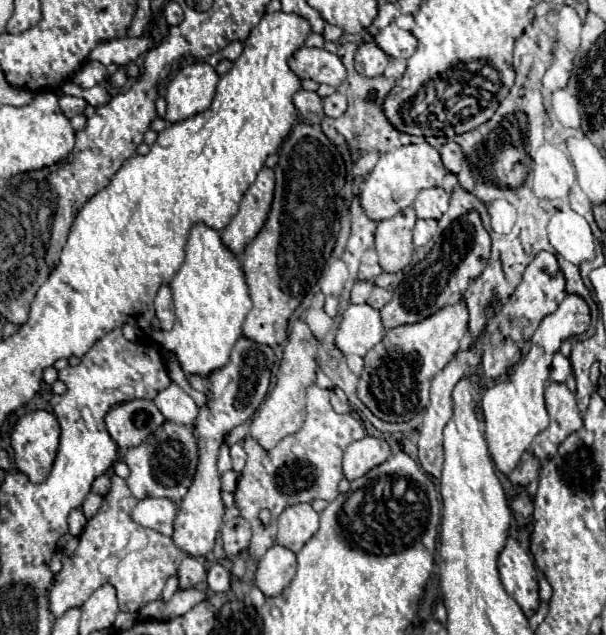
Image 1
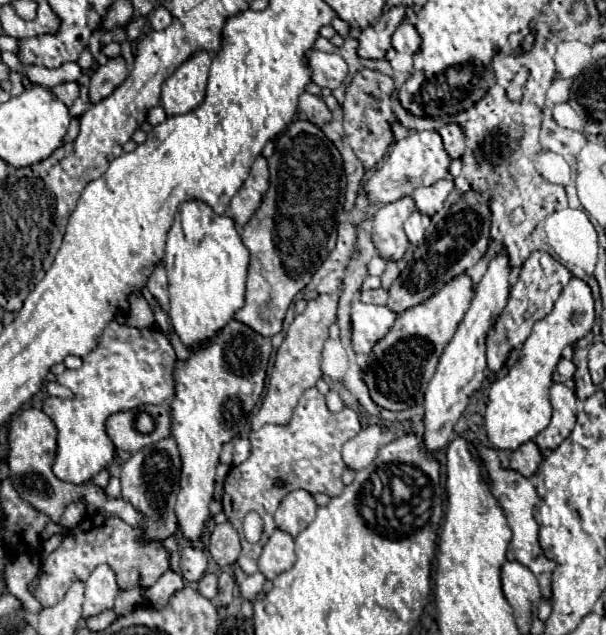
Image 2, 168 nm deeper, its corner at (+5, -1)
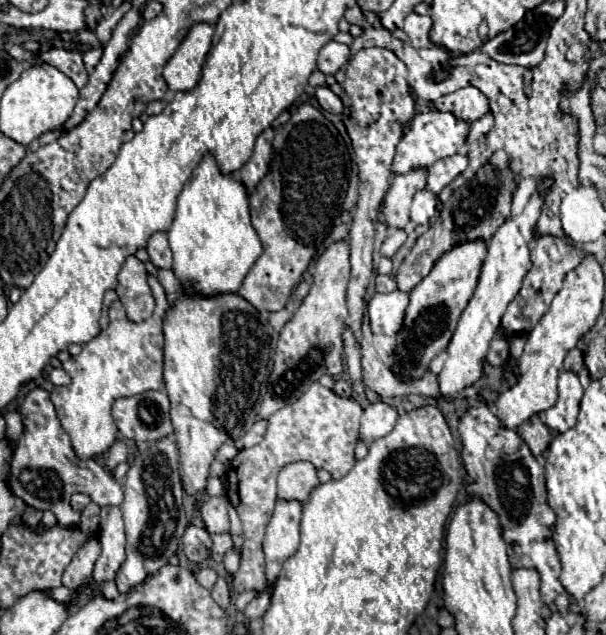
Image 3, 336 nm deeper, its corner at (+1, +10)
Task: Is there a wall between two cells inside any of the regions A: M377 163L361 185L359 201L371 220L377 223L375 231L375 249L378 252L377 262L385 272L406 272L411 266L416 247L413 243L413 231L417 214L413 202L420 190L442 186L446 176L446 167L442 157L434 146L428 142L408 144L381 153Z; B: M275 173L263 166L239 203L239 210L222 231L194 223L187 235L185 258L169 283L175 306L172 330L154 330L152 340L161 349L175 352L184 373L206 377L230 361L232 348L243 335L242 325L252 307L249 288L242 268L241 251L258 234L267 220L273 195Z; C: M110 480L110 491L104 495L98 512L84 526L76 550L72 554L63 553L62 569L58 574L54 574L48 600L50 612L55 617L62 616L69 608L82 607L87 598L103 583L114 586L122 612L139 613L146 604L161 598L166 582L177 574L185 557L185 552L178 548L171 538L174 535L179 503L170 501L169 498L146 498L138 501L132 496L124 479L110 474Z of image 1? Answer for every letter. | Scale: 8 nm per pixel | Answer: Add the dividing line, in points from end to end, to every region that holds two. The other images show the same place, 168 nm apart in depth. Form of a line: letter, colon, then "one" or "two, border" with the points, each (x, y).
A: two, border (412, 207), (403, 207), (390, 217), (376, 222)
B: two, border (221, 231), (221, 238), (231, 249), (239, 254)
C: two, border (138, 501), (130, 510), (130, 517), (140, 525), (155, 529), (170, 537)

